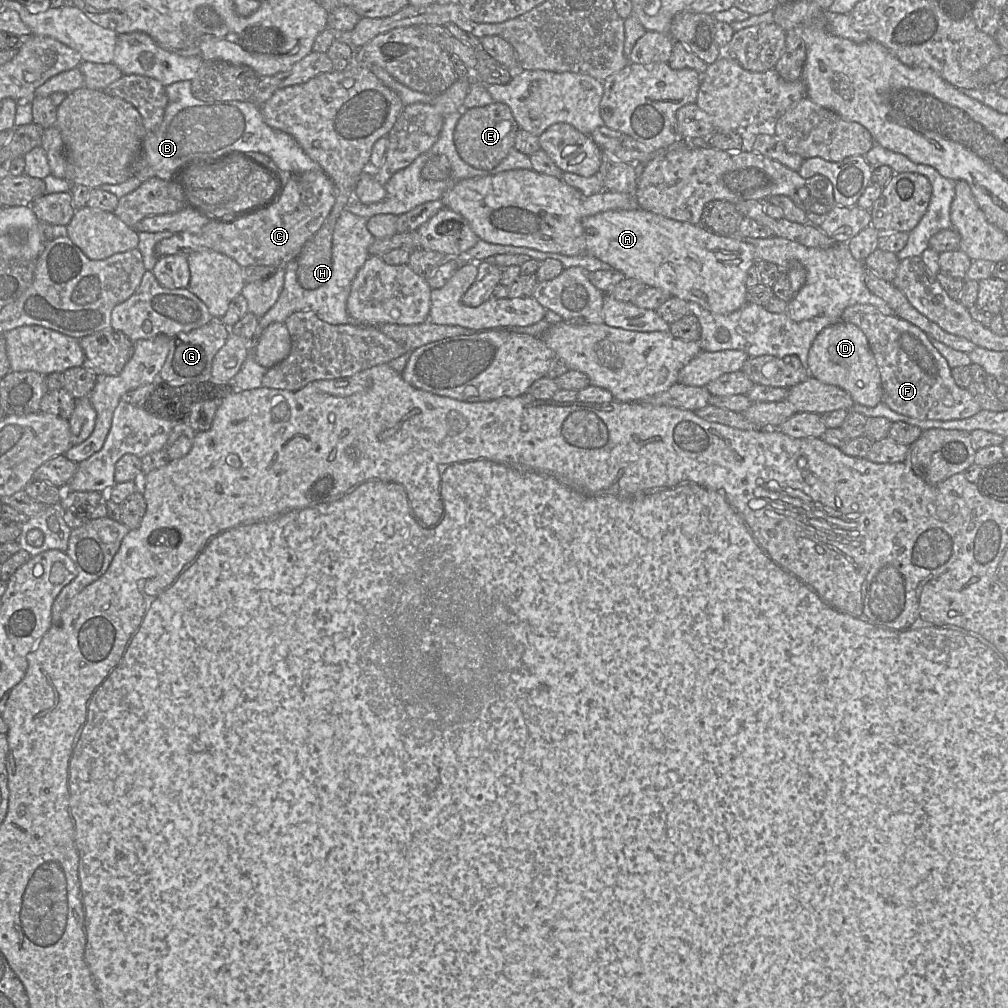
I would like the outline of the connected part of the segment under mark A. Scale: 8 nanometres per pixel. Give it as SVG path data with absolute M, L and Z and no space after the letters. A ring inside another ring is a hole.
M642 208L608 210L587 216L582 226L586 254L622 272L625 278L660 288L671 297L695 302L715 314L730 314L747 303L747 271L756 261L752 246L745 241Z

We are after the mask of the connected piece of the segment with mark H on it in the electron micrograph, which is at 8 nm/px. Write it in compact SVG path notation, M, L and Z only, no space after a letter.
M337 192L336 202L320 229L305 243L298 256L286 263L284 286L273 307L259 319L257 336L249 341L249 354L239 372L232 379L233 387L246 391L262 387L262 378L267 368L255 360L254 347L260 333L271 323L285 323L295 312L313 311L316 316L329 324L359 324L347 311L347 299L351 284L360 268L370 257L369 246L376 239L367 228L368 218L346 210L349 192Z

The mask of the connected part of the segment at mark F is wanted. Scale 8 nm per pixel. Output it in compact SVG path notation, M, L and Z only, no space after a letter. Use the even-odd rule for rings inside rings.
M855 304L847 307L841 321L860 328L867 337L882 382L882 402L891 410L921 420L957 420L982 410L967 388L955 382L948 361L919 327L898 316L882 314L875 306Z

